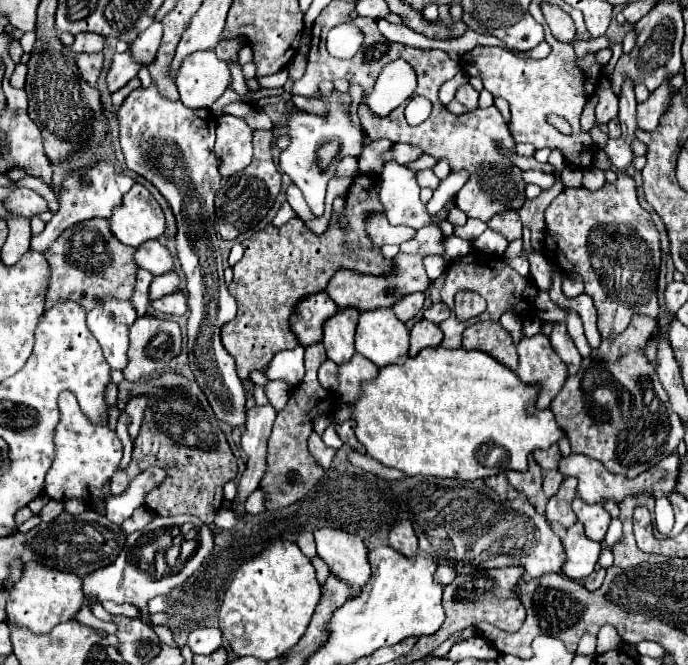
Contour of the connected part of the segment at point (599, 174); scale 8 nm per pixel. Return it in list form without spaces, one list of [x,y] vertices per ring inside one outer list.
[[[588,168],[583,174],[582,186],[588,190],[599,190],[606,183],[604,172],[598,168]]]

